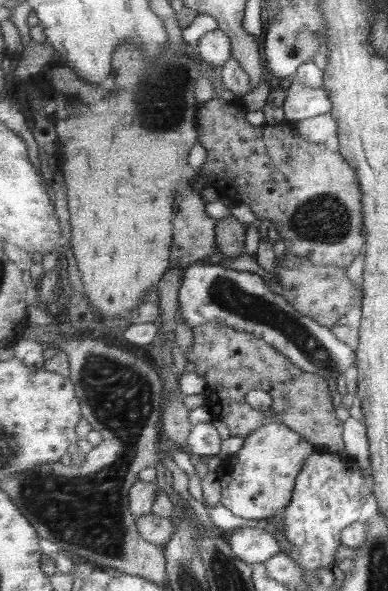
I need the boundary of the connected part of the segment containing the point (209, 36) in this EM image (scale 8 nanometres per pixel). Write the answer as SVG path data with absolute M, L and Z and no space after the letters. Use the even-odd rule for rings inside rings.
M218 27L200 38L199 51L203 61L225 69L225 65L234 57L233 39Z

